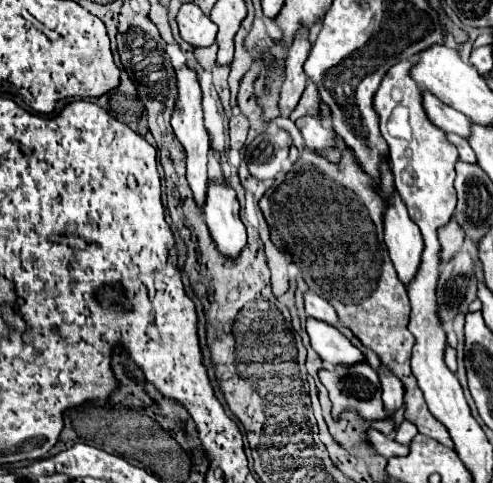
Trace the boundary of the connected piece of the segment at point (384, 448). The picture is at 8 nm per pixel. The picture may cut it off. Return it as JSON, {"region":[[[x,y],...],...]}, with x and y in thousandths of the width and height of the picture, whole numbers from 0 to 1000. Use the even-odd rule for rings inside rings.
{"region":[[[744,888],[740,901],[744,901],[748,925],[757,925],[757,934],[761,934],[765,942],[777,942],[781,950],[801,946],[801,942],[826,942],[826,934],[830,934],[822,921],[809,921],[805,913],[781,905],[781,901],[769,896],[765,888]]]}

